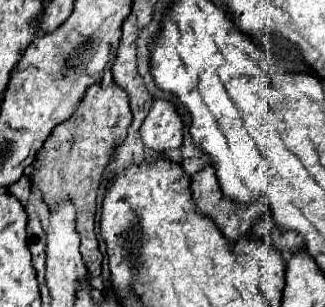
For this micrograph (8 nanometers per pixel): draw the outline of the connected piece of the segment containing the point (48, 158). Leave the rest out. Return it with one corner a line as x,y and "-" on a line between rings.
92,84
82,102
78,104
76,112
58,124
50,138
44,142
42,150
36,154
36,170
34,180
38,188
42,190
42,198
46,204
54,204
56,200
70,198
76,204
78,220
76,230
80,234
80,254
88,266
88,272
92,276
100,276
100,264
102,254
98,250
98,240
94,234
94,214
96,214
96,192
100,186
102,172
114,152
114,148
124,140
126,128
132,122
130,112
130,100
124,88
118,84
108,84
102,88
102,84

